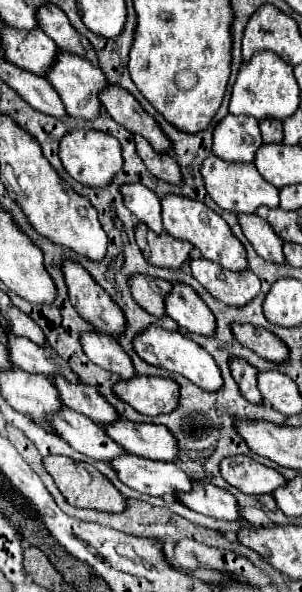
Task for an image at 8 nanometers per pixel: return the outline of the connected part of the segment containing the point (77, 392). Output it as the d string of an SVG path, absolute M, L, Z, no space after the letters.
M57 375L57 379L53 379L53 385L57 387L57 393L61 395L63 405L71 407L73 411L83 413L95 423L105 425L105 423L113 423L119 419L117 411L105 401L103 395L99 395L95 387L89 387L83 381L71 383L63 375Z

